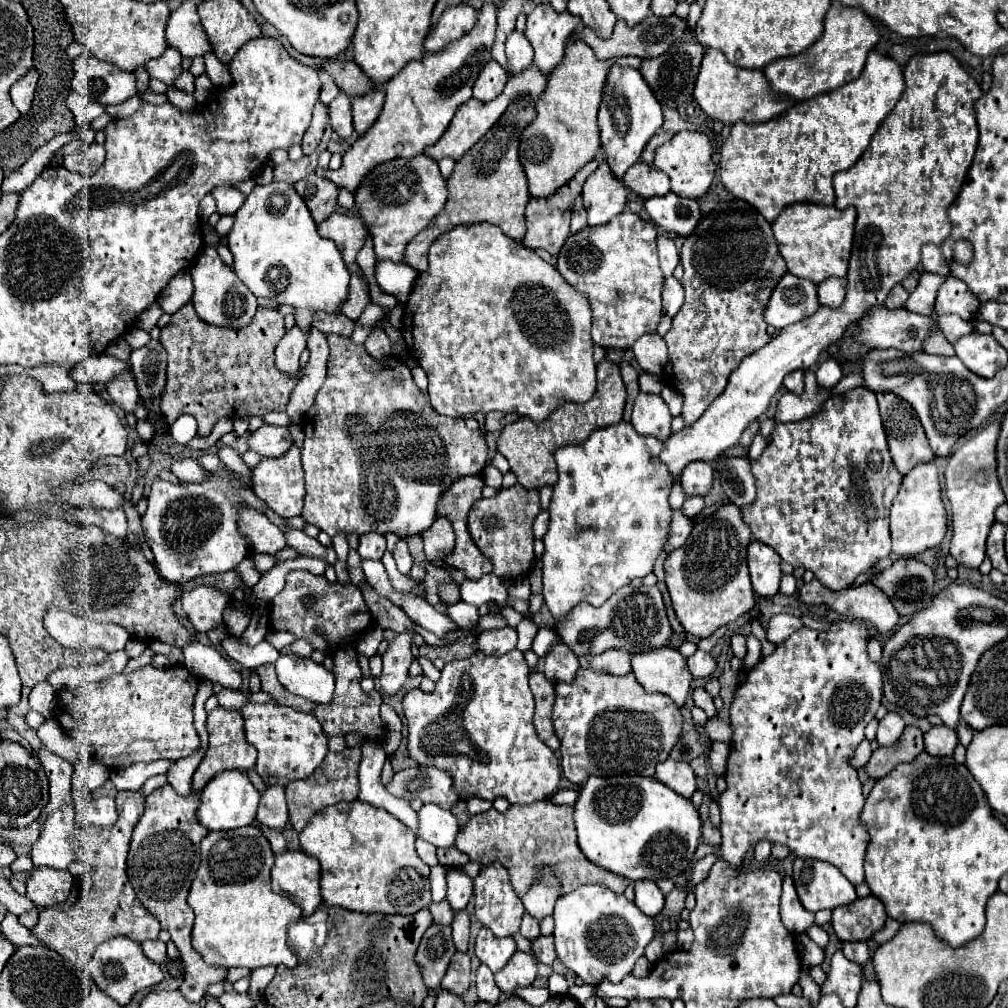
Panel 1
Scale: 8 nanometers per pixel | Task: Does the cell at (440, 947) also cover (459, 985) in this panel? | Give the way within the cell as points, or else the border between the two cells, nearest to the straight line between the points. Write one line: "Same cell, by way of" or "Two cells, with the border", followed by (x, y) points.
Two cells, with the border (439, 990), (442, 979), (444, 978), (444, 975), (446, 974), (448, 967), (450, 966), (450, 961), (452, 960), (452, 957), (457, 953), (457, 951)

